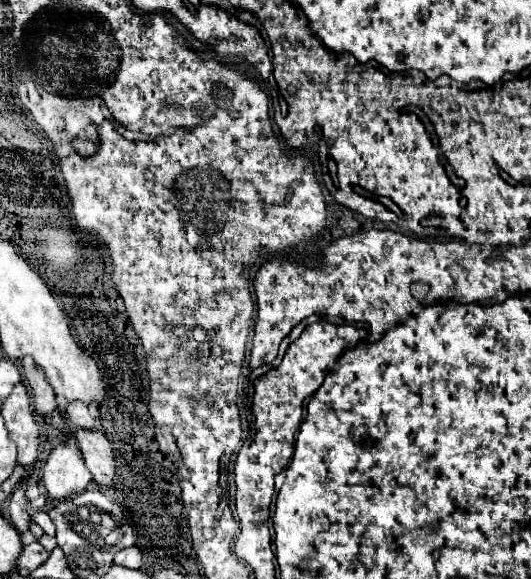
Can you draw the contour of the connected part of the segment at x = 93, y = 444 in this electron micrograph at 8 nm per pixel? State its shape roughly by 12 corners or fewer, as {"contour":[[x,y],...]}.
{"contour":[[76,429],[86,467],[100,485],[114,481],[110,441],[96,429]]}

